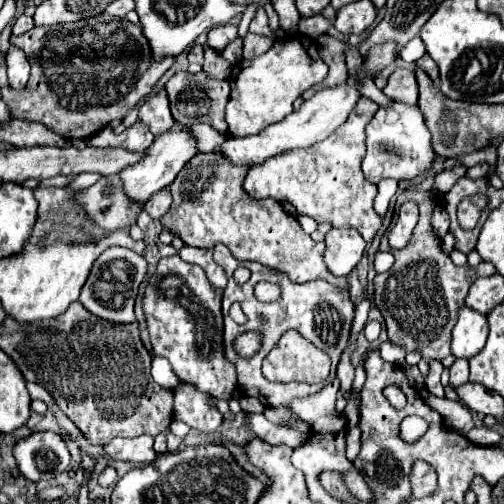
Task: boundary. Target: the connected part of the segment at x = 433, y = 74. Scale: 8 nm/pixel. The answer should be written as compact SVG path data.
M428 55L420 57L420 59L416 61L416 65L418 65L420 69L424 69L424 71L430 75L430 79L432 79L434 83L438 83L438 67L436 67L436 63L434 63Z

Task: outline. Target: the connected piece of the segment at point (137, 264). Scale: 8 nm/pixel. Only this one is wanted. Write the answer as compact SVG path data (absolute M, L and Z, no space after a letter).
M108 247L92 265L92 271L82 287L80 293L80 303L96 317L106 319L106 321L116 321L116 323L132 323L136 321L134 315L134 303L138 295L138 287L142 279L146 277L146 259L144 255L134 253L132 249L126 247Z

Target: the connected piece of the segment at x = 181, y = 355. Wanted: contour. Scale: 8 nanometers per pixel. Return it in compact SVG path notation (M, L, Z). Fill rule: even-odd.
M174 255L160 259L156 273L150 277L144 295L144 313L152 353L156 357L166 357L180 381L190 383L212 397L228 401L236 389L236 371L224 357L220 301L222 289L212 287L198 265L188 265Z

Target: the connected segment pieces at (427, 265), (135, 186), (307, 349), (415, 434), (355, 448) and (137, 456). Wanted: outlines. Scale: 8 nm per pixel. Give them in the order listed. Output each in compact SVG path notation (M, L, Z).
M428 193L428 201L420 203L420 221L414 229L410 243L402 249L389 247L387 239L379 250L387 250L396 257L394 265L374 279L374 303L380 309L388 339L402 345L406 351L418 351L424 359L444 359L450 355L452 327L456 325L458 311L464 307L470 285L476 277L490 277L496 273L492 263L482 261L476 269L470 265L456 267L440 249L440 239L430 231L430 213L436 207L436 193Z
M182 129L182 131L166 131L162 135L156 135L156 139L152 141L152 147L148 147L148 151L144 153L144 159L140 159L136 165L126 167L120 177L124 181L124 189L126 193L136 199L136 201L146 201L152 197L154 191L164 189L166 185L170 185L176 175L180 173L180 169L194 157L198 155L198 145L196 139L190 131Z
M288 331L264 359L262 371L268 381L276 383L320 383L330 373L330 359L300 333Z
M412 415L412 417L406 417L400 427L402 427L402 439L404 439L406 443L412 443L412 441L416 441L416 439L420 439L420 437L424 435L424 431L426 431L426 421Z
M352 427L346 435L346 457L348 457L348 461L354 461L358 453L360 453L360 429Z
M136 437L136 439L112 439L104 449L110 457L132 461L132 463L152 463L156 459L156 451L152 449L152 437Z

